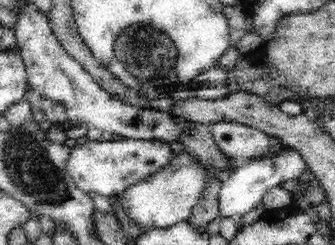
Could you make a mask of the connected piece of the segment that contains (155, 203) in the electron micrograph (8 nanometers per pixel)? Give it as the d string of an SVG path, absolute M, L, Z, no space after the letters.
M186 151L172 156L172 162L159 173L152 177L145 178L143 182L125 190L117 196L117 201L121 203L121 208L125 210L131 221L144 229L169 228L181 221L187 221L197 204L201 190L205 188L210 174L199 161L192 160L191 155Z

